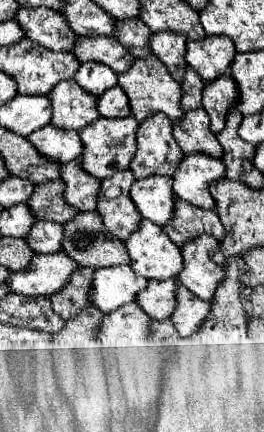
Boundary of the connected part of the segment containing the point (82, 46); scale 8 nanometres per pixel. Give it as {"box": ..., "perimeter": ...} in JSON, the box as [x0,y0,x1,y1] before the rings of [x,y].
{"box":[74,38,136,74],"perimeter":[[[78,38],[74,54],[80,62],[108,64],[118,74],[130,70],[132,62],[136,60],[116,38]]]}

